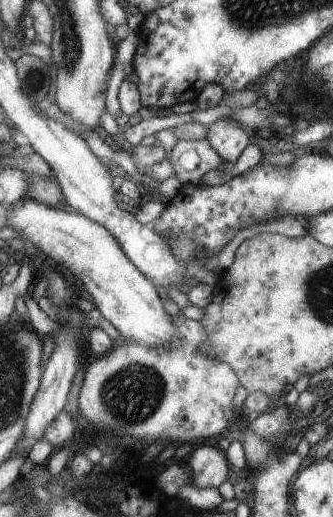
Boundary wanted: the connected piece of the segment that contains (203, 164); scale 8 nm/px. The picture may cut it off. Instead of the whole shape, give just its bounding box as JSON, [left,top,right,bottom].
[169,140,226,184]

